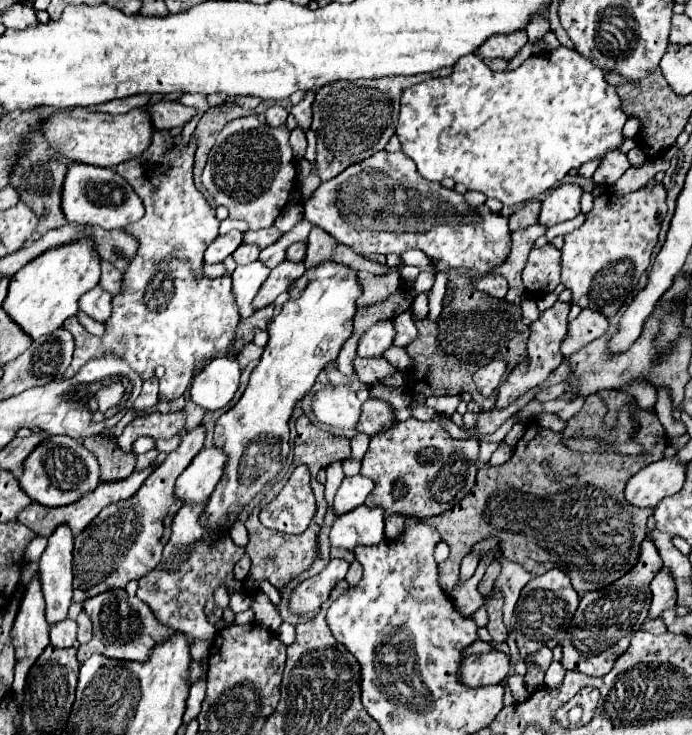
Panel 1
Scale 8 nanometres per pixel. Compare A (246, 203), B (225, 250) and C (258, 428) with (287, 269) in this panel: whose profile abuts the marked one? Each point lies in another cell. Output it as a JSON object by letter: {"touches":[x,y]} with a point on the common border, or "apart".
{"A":"apart","B":"apart","C":{"touches":[295,279]}}

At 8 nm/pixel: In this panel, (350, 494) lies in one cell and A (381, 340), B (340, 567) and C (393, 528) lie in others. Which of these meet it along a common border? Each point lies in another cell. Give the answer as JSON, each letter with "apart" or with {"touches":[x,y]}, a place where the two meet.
{"A":"apart","B":"apart","C":"apart"}

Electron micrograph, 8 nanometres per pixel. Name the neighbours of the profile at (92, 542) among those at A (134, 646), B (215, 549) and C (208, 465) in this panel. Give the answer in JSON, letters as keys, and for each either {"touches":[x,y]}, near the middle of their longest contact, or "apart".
{"A":{"touches":[102,592]},"B":{"touches":[164,545]},"C":{"touches":[180,474]}}

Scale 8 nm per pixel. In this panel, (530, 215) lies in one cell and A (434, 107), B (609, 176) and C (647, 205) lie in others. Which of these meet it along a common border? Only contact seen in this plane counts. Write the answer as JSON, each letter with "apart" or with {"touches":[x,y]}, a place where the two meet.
{"A":{"touches":[527,201]},"B":"apart","C":"apart"}

